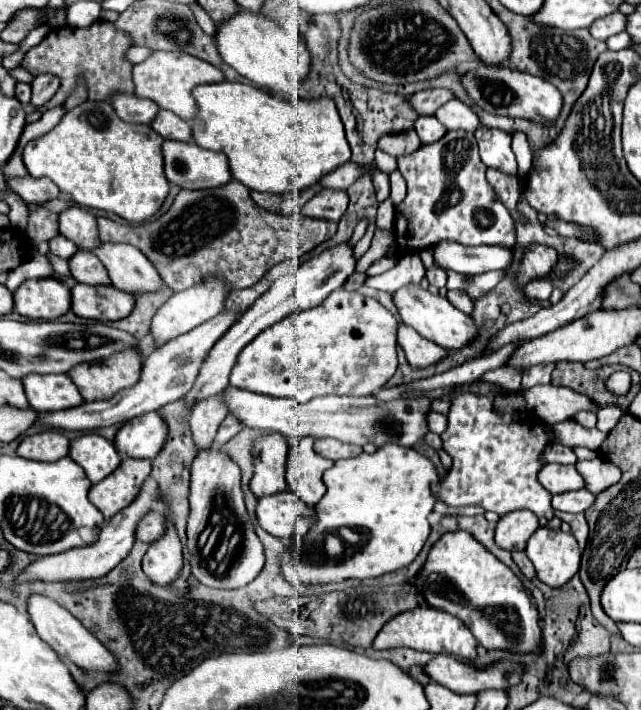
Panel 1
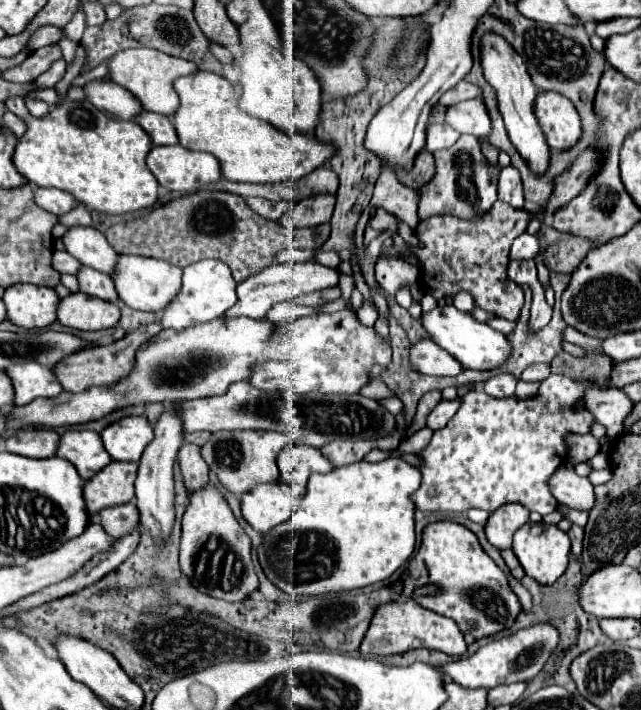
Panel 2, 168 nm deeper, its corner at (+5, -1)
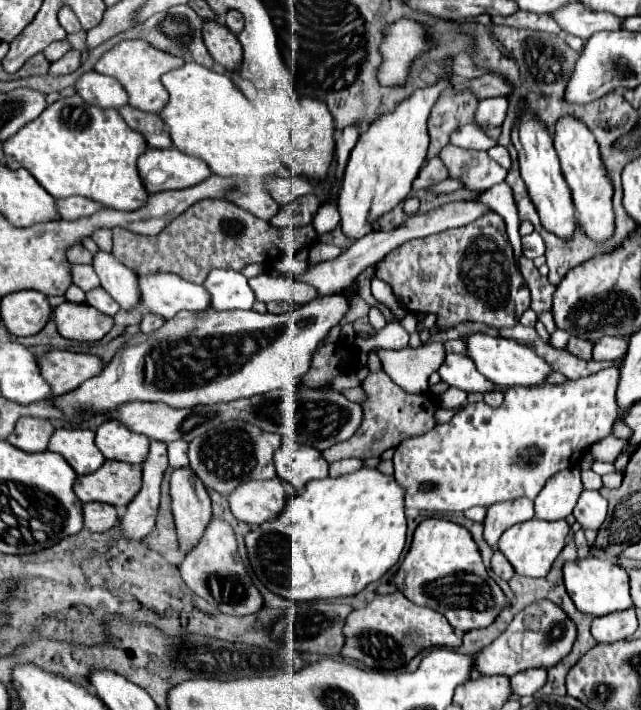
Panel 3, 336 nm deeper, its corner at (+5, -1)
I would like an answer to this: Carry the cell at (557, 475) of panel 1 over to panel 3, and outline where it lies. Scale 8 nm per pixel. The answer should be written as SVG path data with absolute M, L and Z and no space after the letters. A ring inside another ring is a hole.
M584 489L576 501L574 517L582 525L582 529L598 531L602 521L606 519L606 501L598 491Z

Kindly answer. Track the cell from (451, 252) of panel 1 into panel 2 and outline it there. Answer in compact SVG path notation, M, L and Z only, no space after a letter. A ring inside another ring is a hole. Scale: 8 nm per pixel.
M522 233L516 237L512 249L510 249L510 259L534 259L540 253L540 241L536 235Z

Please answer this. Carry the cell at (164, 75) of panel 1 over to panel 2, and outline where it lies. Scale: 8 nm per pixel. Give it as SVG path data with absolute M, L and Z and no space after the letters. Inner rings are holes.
M142 47L142 49L124 49L124 51L118 51L112 55L112 59L106 61L108 63L108 77L126 87L128 91L134 93L134 97L142 103L142 107L146 111L152 111L152 113L160 113L160 115L170 115L178 109L178 95L176 91L172 89L172 81L176 77L182 77L182 75L190 75L196 71L196 65L192 65L192 61L186 61L186 59L176 59L172 55L166 55L166 53L160 53L156 49L148 49L148 47Z

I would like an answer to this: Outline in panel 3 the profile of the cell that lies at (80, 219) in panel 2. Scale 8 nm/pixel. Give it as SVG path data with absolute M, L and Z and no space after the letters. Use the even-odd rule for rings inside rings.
M96 229L96 233L92 233L92 239L96 241L96 245L104 251L112 249L112 233L110 229Z

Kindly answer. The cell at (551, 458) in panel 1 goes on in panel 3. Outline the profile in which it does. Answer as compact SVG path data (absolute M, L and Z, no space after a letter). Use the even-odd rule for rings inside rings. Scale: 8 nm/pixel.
M592 469L582 471L582 483L584 483L584 487L590 487L590 489L600 489L600 487L602 487L602 479L600 479L600 475L594 473Z

